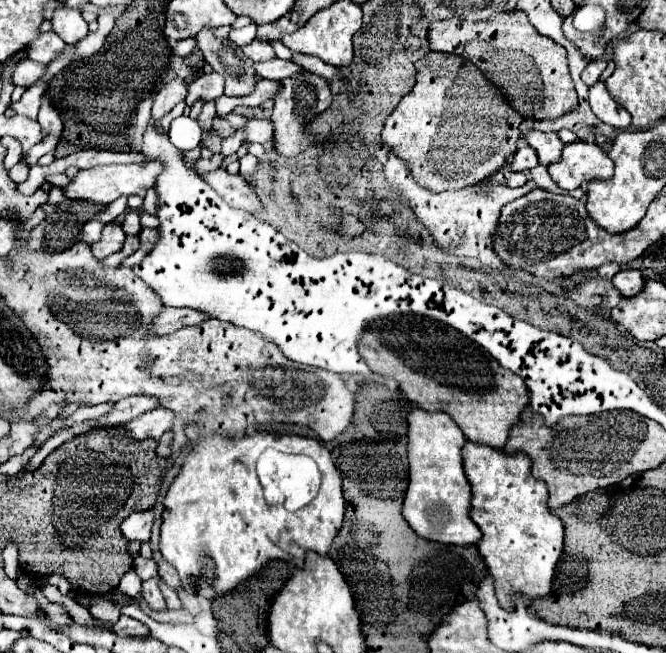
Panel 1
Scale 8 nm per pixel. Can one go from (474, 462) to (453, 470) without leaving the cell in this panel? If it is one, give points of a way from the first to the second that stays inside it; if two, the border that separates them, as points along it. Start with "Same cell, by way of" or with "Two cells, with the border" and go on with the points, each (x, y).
Two cells, with the border (468, 441), (463, 448), (462, 455), (465, 474), (471, 483), (473, 493), (470, 511), (471, 520), (479, 526), (482, 534), (482, 538), (477, 545)

